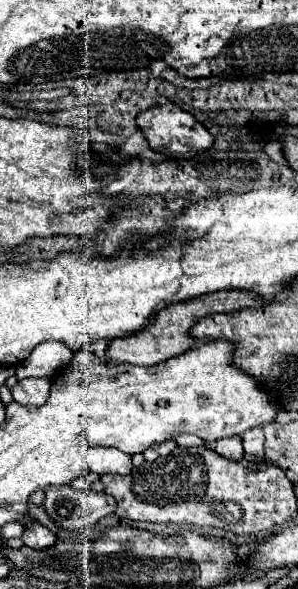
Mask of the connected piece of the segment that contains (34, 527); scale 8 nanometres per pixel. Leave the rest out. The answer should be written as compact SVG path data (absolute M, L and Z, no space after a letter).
M32 523L32 525L26 525L22 541L30 549L48 549L50 545L56 543L56 535L50 529L46 529L44 525Z

